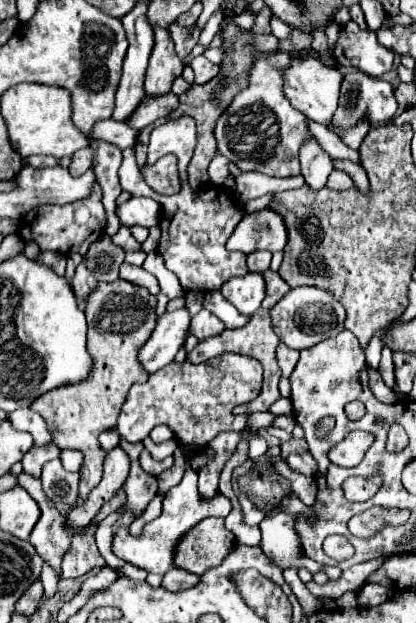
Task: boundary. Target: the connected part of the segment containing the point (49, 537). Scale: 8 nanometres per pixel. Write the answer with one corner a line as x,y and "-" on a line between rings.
22,473
18,477
18,485
22,489
26,489
36,499
36,503
42,511
42,517
36,523
28,541
34,545
38,555
42,555
42,561
46,565
50,565
60,579
60,575
62,575
62,571
60,571
62,555
66,555
66,547
70,547
70,535
66,531
64,517
54,509
52,501
42,491
42,485
40,485
38,479
34,481
30,475

